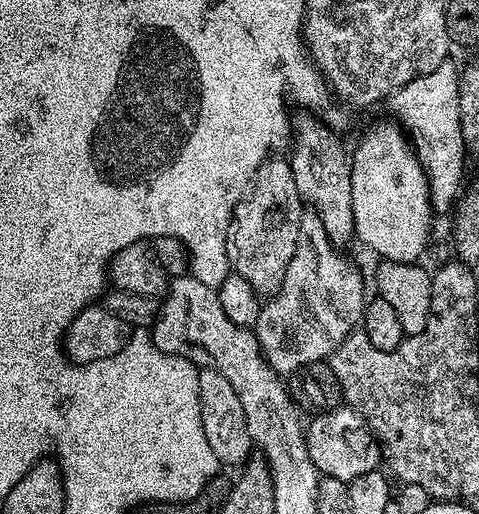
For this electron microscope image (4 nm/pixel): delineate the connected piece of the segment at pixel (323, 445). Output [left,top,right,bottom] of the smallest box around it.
[305,406,383,481]

